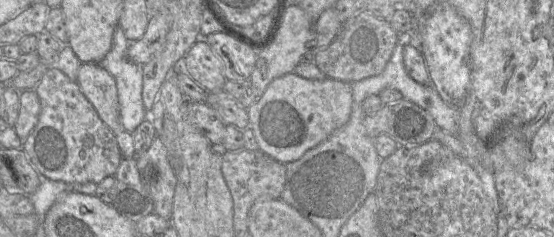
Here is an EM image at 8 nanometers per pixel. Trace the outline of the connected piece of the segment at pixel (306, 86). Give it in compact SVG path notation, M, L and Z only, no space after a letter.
M291 72L274 79L266 88L263 96L247 109L249 127L255 134L260 151L278 162L287 164L300 159L308 150L316 147L344 126L350 118L352 102L351 83L330 78L312 80Z

